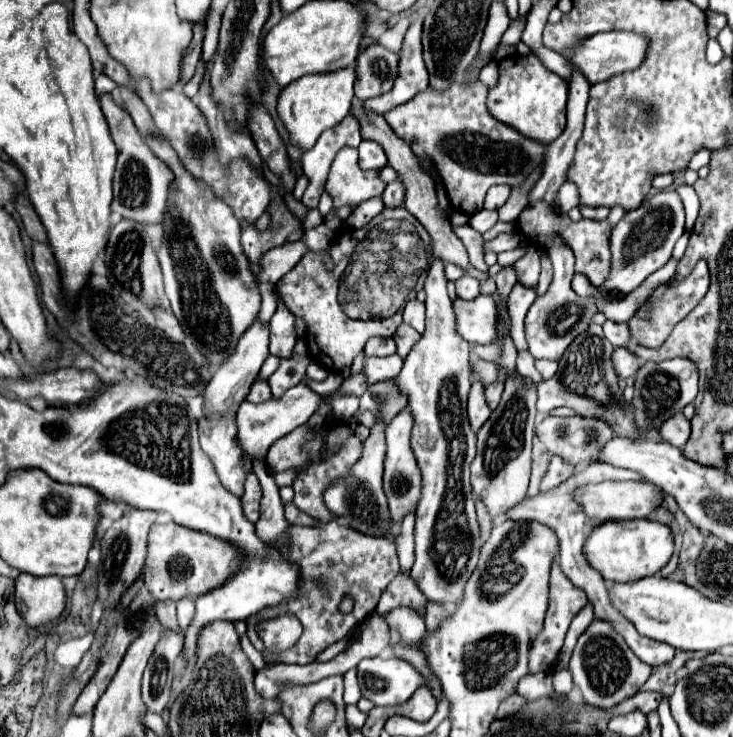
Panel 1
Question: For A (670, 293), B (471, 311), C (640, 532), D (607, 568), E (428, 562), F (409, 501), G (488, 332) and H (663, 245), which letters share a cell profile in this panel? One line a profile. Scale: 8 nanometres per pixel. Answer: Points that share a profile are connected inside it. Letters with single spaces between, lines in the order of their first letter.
A
B G
C D
E
F
H

